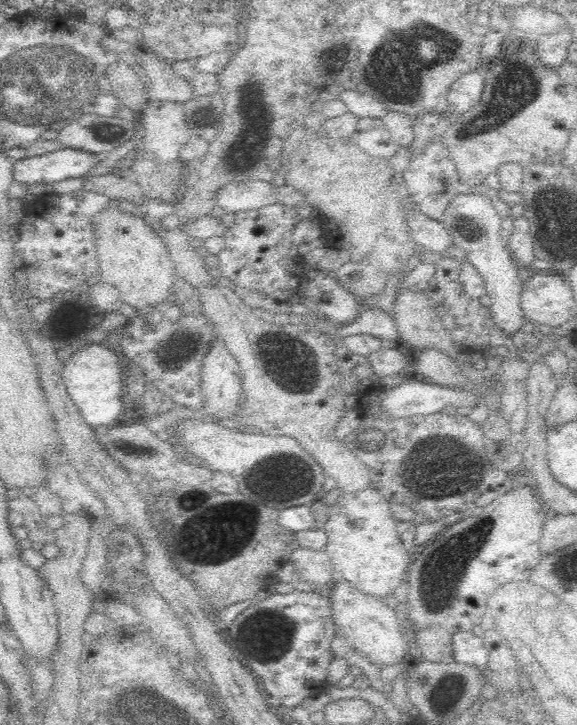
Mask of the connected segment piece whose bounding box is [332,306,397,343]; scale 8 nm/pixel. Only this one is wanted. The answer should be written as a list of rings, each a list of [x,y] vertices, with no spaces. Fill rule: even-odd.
[[[379,306],[363,307],[355,321],[332,332],[337,343],[354,335],[370,335],[384,341],[397,341],[397,329],[392,313],[385,312]]]

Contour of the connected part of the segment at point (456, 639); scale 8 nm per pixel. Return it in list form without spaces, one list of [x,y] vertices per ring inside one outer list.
[[[458,631],[452,633],[452,654],[454,662],[484,668],[488,662],[488,654],[480,637],[473,635],[471,631]]]

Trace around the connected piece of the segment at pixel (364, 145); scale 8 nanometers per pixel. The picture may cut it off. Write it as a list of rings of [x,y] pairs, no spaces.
[[[362,118],[358,122],[358,130],[352,134],[352,140],[360,146],[362,152],[366,152],[370,156],[390,158],[398,150],[398,144],[390,138],[382,120]]]

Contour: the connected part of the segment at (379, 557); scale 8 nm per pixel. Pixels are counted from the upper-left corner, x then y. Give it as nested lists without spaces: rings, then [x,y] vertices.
[[[374,488],[338,498],[342,498],[342,502],[334,506],[330,520],[324,526],[324,532],[328,534],[326,552],[332,560],[334,573],[340,572],[346,582],[364,590],[364,594],[386,596],[394,592],[406,578],[406,568],[412,564],[412,560],[402,542],[398,544],[396,520],[388,510],[389,505],[384,504],[386,501]]]

